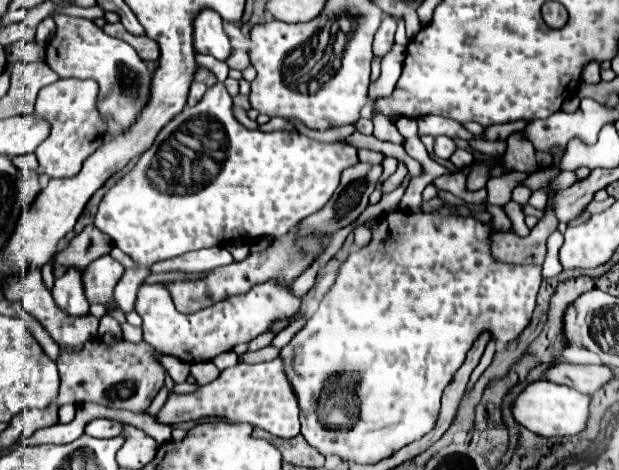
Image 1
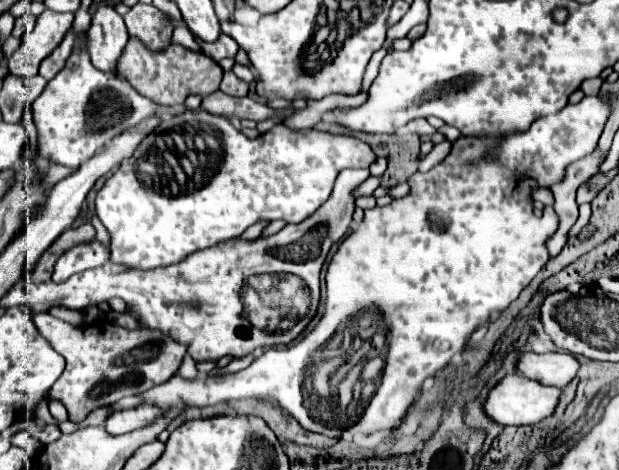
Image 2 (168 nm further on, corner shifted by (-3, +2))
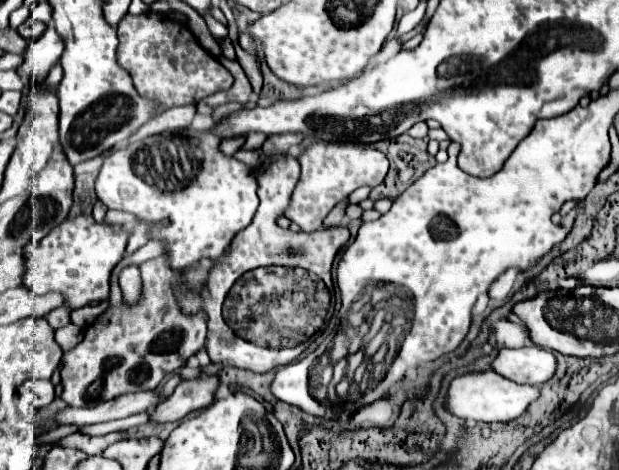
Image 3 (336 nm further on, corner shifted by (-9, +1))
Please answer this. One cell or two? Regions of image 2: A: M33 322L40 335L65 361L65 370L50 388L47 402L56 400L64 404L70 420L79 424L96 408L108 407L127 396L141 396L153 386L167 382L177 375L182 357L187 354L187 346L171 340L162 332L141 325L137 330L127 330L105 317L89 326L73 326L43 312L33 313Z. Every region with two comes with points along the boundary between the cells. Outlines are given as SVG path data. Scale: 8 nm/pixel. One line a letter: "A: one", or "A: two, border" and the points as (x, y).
A: one

